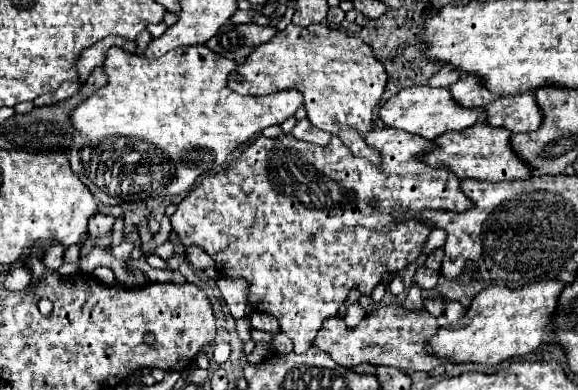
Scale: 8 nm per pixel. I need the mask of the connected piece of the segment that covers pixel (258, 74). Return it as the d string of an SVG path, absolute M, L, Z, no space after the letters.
M289 24L283 32L259 44L227 80L229 90L251 96L267 96L289 88L299 90L309 122L339 136L353 156L367 158L373 164L379 164L379 152L365 144L363 134L373 128L373 110L381 100L385 84L385 68L371 56L371 48L355 36L327 28L327 24L311 24L307 28Z

